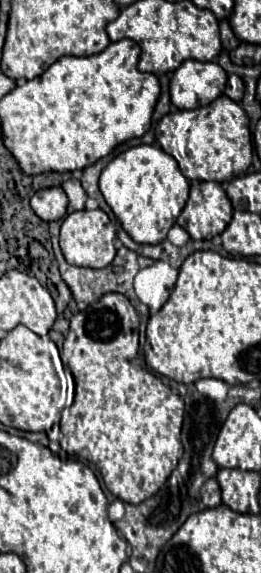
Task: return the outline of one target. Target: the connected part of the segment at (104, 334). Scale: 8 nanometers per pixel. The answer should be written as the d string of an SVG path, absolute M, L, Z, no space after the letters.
M108 293L92 303L86 311L70 319L70 331L62 345L62 363L70 369L76 383L76 397L70 409L66 407L60 418L62 441L60 445L68 455L90 461L100 471L104 485L112 495L126 503L140 503L152 497L176 469L182 457L180 429L184 415L184 401L172 393L160 377L144 371L138 357L138 313L130 301L120 293Z

